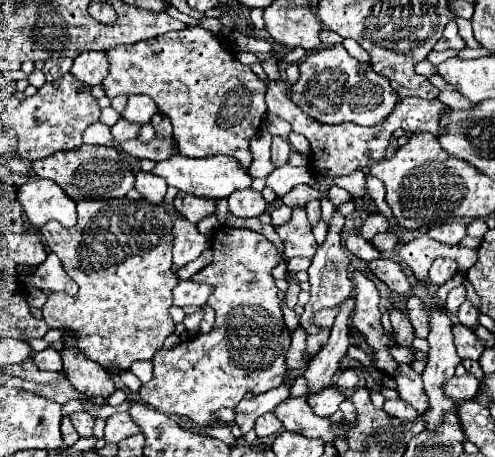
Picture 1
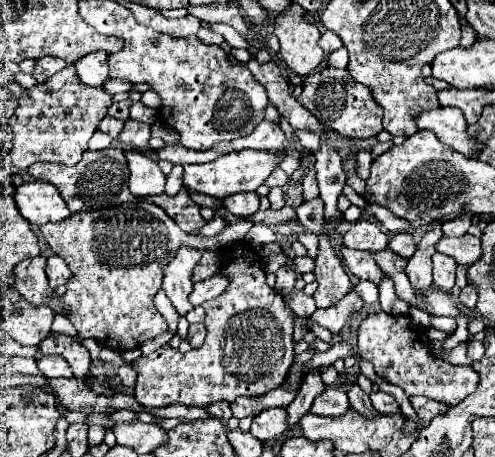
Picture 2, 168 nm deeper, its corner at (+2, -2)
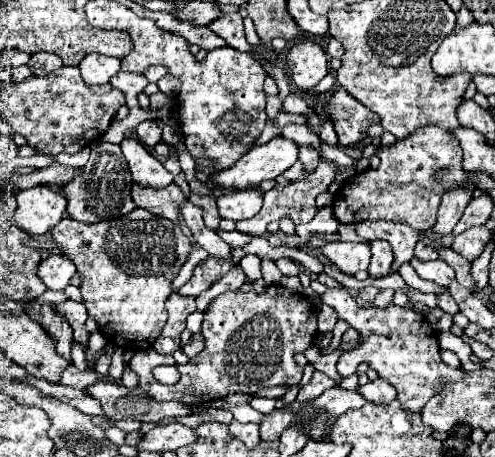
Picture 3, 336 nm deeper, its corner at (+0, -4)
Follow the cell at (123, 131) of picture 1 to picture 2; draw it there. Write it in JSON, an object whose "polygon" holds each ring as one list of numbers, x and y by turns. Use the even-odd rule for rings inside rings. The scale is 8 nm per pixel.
{"polygon":[[125,120,125,126,121,130,121,134,117,136,117,140,123,146,129,148,137,148,137,150,145,150,147,142,149,142,149,124,145,122,137,122,137,120]]}

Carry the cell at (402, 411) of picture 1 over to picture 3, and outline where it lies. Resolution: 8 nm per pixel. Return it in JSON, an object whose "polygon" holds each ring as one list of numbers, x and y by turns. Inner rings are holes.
{"polygon":[[383,378,367,382,365,386,359,386,357,390,363,394,363,398,367,402,373,402,373,404,389,404,397,398,395,388,391,384,387,384,387,380,383,380]]}

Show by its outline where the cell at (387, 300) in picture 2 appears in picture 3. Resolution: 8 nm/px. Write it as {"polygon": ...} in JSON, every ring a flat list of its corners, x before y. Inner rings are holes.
{"polygon":[[373,240,369,248,371,248,371,254,373,254,371,264,369,264,369,274,377,276,377,278,387,276,387,272,391,268,391,262,393,262,393,252,391,252,389,242]]}

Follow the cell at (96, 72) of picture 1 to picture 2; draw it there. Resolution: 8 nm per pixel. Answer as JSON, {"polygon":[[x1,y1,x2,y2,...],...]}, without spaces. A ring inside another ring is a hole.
{"polygon":[[91,52,89,56,83,56,75,64,77,76,87,86,103,86,109,78,107,72,107,52]]}

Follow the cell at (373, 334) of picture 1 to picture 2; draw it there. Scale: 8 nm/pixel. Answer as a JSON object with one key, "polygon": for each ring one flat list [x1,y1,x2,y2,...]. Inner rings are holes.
{"polygon":[[385,312,369,314,357,330,357,350,361,360,373,364,375,372,387,382,405,390,405,394,421,394,449,406,459,404,463,398,477,390,479,374,471,366,453,366,445,360,433,360,425,328,413,324,409,316,391,316]]}

